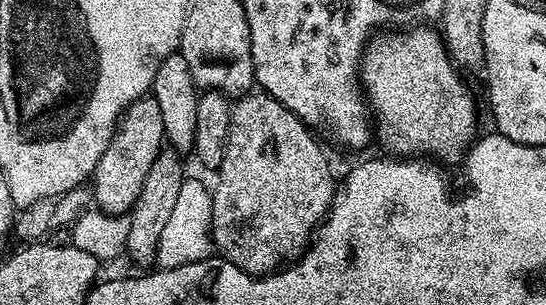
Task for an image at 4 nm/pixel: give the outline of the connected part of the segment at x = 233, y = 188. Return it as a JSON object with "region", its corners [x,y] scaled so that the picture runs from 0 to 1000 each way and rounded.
{"region":[[[454,302],[436,325],[423,351],[419,380],[419,413],[416,433],[416,469],[405,538],[397,548],[401,587],[386,623],[386,787],[392,816],[418,859],[434,866],[452,898],[480,905],[500,898],[520,866],[531,866],[560,823],[575,764],[584,748],[586,728],[599,711],[599,689],[606,679],[606,662],[614,652],[617,620],[617,584],[606,574],[606,544],[599,534],[599,505],[584,482],[579,443],[559,410],[544,377],[529,367],[522,341],[515,341],[507,325],[495,321],[480,302]]]}

